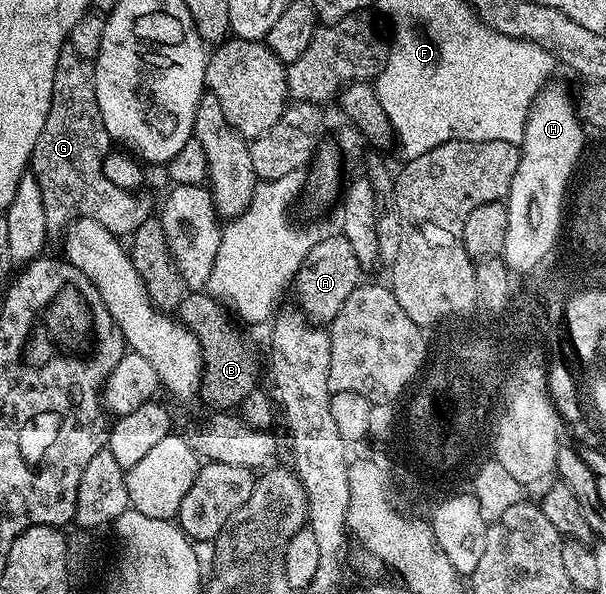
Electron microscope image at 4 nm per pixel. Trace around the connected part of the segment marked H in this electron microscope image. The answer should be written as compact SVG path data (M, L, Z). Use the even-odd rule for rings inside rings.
M544 88L535 99L535 105L527 116L523 143L519 149L517 175L509 187L505 204L509 224L505 226L503 262L516 274L528 274L532 263L548 254L553 243L553 230L563 216L563 201L569 197L567 184L576 176L575 164L583 153L583 129L577 105L559 89Z

